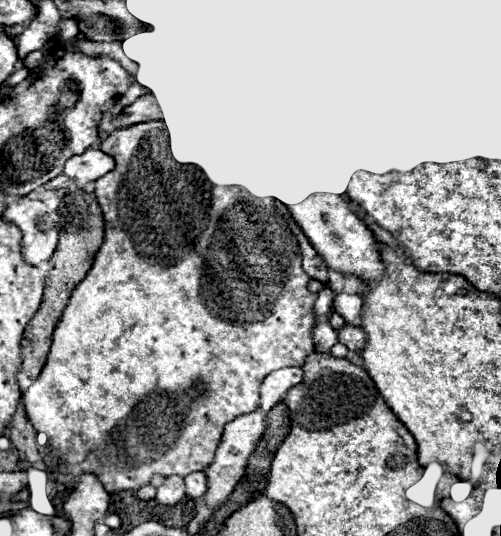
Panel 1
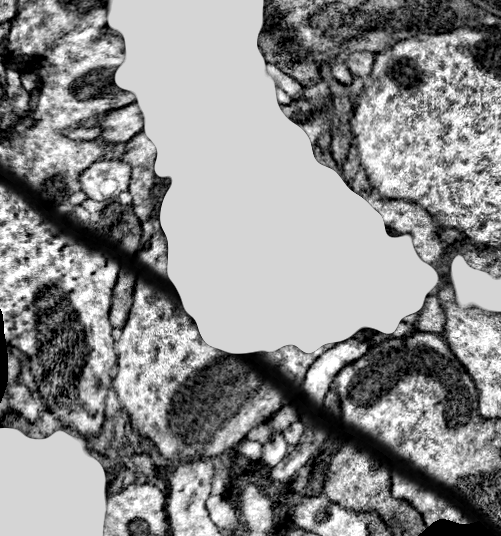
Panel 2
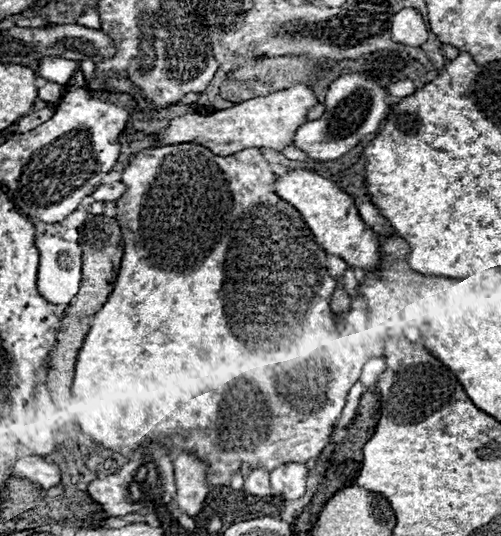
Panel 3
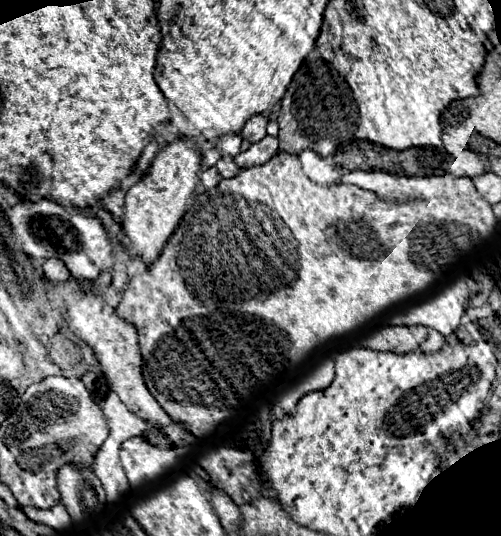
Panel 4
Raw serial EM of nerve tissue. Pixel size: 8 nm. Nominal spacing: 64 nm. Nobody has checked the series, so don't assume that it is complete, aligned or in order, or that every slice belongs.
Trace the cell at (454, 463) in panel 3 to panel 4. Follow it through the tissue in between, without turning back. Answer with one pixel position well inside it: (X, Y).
(413, 30)

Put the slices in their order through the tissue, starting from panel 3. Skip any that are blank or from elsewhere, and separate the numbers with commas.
3, 4, 1, 2

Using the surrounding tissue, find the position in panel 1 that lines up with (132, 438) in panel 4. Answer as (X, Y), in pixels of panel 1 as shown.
(125, 84)

